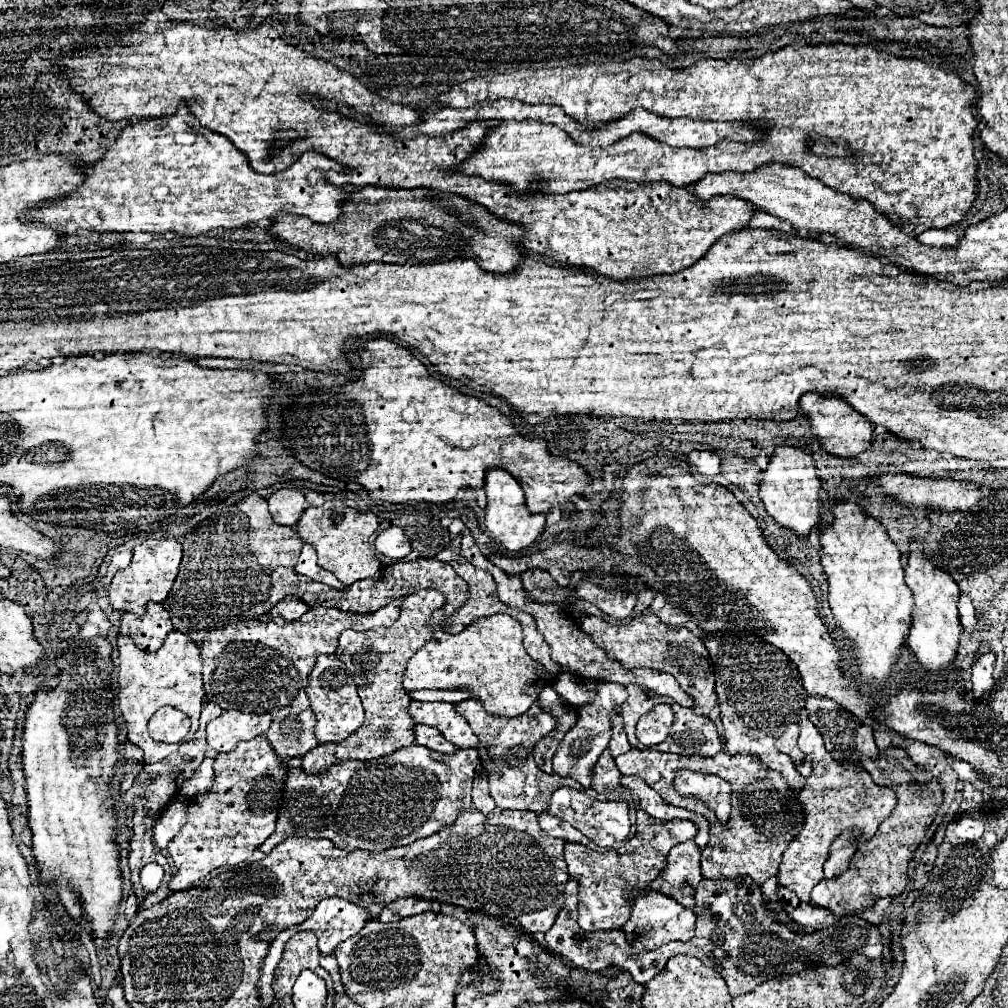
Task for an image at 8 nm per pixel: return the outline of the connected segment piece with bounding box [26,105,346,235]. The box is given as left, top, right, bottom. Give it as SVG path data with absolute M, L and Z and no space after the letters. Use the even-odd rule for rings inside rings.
M186 105L178 107L178 113L172 117L160 119L142 119L138 123L130 123L124 127L108 147L104 157L94 163L84 183L58 203L48 203L42 207L34 207L26 213L26 219L34 223L76 223L80 229L88 231L144 231L144 233L178 233L178 235L202 235L212 229L242 229L248 221L274 219L278 213L296 213L310 217L316 223L330 223L338 219L342 201L346 199L346 191L342 187L330 185L324 181L324 171L334 169L342 171L344 167L320 153L304 153L290 169L274 175L262 175L252 171L246 155L238 151L234 145L226 143L222 135L200 127L200 123L188 113Z

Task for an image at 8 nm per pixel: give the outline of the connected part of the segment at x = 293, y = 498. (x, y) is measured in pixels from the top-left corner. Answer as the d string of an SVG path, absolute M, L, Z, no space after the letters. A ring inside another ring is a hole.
M278 489L268 497L270 513L276 523L280 525L296 525L304 509L308 507L304 493L298 489Z

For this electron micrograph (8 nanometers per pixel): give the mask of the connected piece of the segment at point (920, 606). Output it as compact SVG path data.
M914 539L910 543L908 559L906 559L906 585L912 589L914 595L914 611L912 611L912 627L908 633L908 645L918 657L918 661L926 667L928 673L938 675L944 667L952 663L958 649L960 637L960 615L958 615L958 595L960 589L950 573L936 569L922 553L922 541Z

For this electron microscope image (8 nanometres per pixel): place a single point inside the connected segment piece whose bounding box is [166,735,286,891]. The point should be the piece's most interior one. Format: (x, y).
(225, 825)

